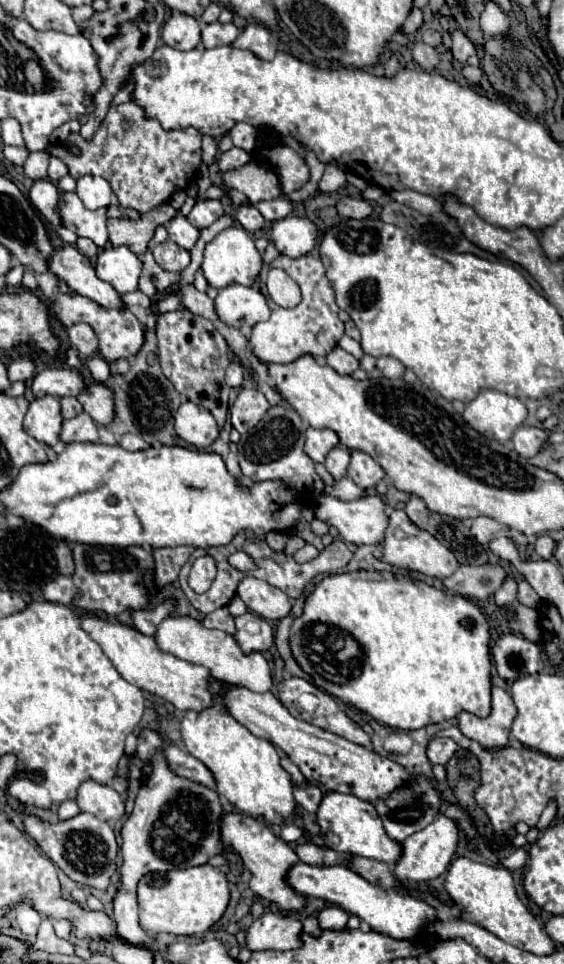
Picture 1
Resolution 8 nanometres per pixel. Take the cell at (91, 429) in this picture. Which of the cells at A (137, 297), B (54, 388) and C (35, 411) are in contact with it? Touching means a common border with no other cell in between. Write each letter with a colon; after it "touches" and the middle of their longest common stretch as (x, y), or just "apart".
A: apart
B: apart
C: touches (60, 430)

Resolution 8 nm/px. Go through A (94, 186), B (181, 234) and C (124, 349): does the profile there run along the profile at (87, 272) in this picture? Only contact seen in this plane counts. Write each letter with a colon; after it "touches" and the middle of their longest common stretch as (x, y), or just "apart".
A: apart
B: apart
C: touches (95, 301)

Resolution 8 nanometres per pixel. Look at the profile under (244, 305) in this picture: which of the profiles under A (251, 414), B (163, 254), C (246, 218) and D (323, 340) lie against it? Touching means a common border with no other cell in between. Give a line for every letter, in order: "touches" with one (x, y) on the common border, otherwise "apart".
A: apart
B: apart
C: apart
D: touches (266, 303)

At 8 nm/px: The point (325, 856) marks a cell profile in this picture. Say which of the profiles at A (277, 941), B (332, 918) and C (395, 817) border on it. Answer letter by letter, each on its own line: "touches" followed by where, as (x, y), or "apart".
A: apart
B: apart
C: apart

